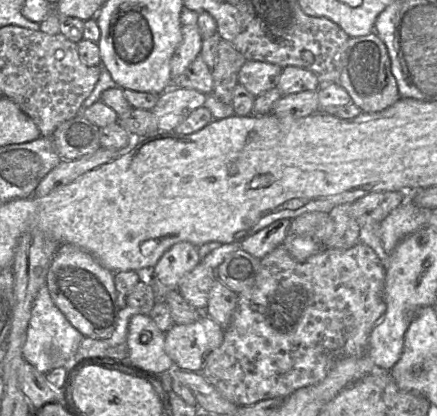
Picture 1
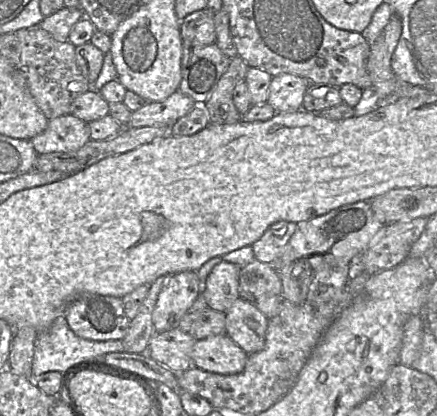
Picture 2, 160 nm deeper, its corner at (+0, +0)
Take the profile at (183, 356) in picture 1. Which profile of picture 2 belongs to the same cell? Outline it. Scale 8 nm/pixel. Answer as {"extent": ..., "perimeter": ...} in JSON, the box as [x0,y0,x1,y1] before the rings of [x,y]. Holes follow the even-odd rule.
{"extent":[191,334,248,375],"perimeter":[[[220,334],[197,340],[191,362],[193,367],[207,372],[233,375],[244,370],[248,356],[228,335]]]}

